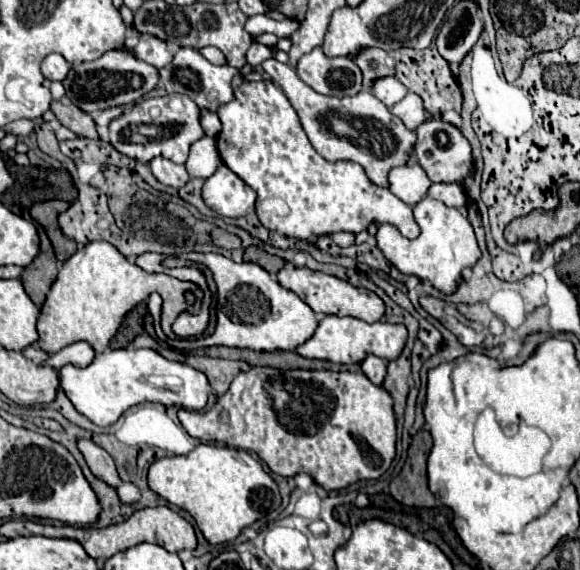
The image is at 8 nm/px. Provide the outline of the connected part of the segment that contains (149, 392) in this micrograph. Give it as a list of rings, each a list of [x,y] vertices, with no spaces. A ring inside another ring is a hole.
[[[119,348],[105,354],[97,354],[87,368],[75,368],[71,364],[59,370],[61,388],[75,404],[75,408],[97,426],[111,426],[119,416],[141,402],[157,402],[163,406],[179,406],[187,410],[203,410],[211,386],[207,376],[187,364],[173,362],[149,348]]]

